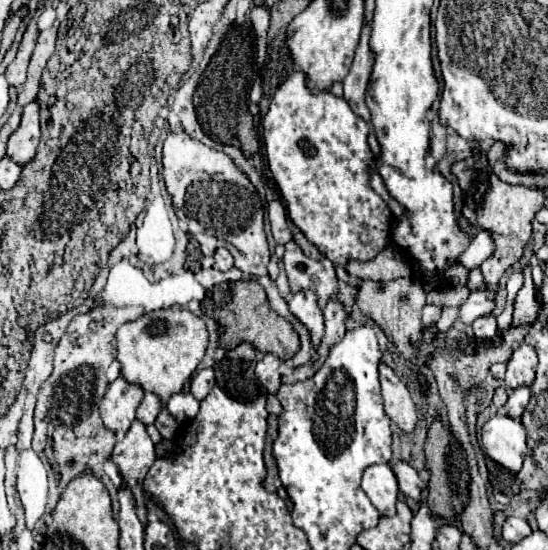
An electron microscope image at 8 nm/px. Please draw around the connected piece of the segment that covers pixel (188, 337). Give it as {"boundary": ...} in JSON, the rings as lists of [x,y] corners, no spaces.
{"boundary":[[[159,309],[145,313],[135,321],[125,323],[117,331],[117,361],[121,365],[121,377],[133,385],[141,385],[143,391],[157,393],[161,399],[161,413],[155,419],[155,427],[163,437],[175,437],[177,421],[167,411],[167,399],[179,393],[207,349],[205,323],[187,309]]]}

